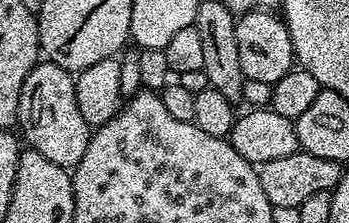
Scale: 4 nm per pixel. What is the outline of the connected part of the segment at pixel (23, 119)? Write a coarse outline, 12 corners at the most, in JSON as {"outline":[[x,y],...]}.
{"outline":[[39,61],[16,123],[29,149],[78,165],[92,127],[71,71]]}

